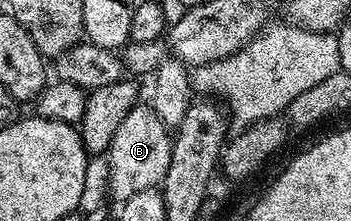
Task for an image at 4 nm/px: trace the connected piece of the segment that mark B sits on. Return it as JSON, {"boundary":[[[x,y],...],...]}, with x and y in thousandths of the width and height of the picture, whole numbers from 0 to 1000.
{"boundary":[[[390,471],[379,498],[359,507],[359,543],[336,561],[325,633],[302,683],[308,715],[308,860],[348,923],[407,860],[430,860],[464,828],[490,719],[493,611],[473,561],[453,538],[450,511],[430,475]]]}

